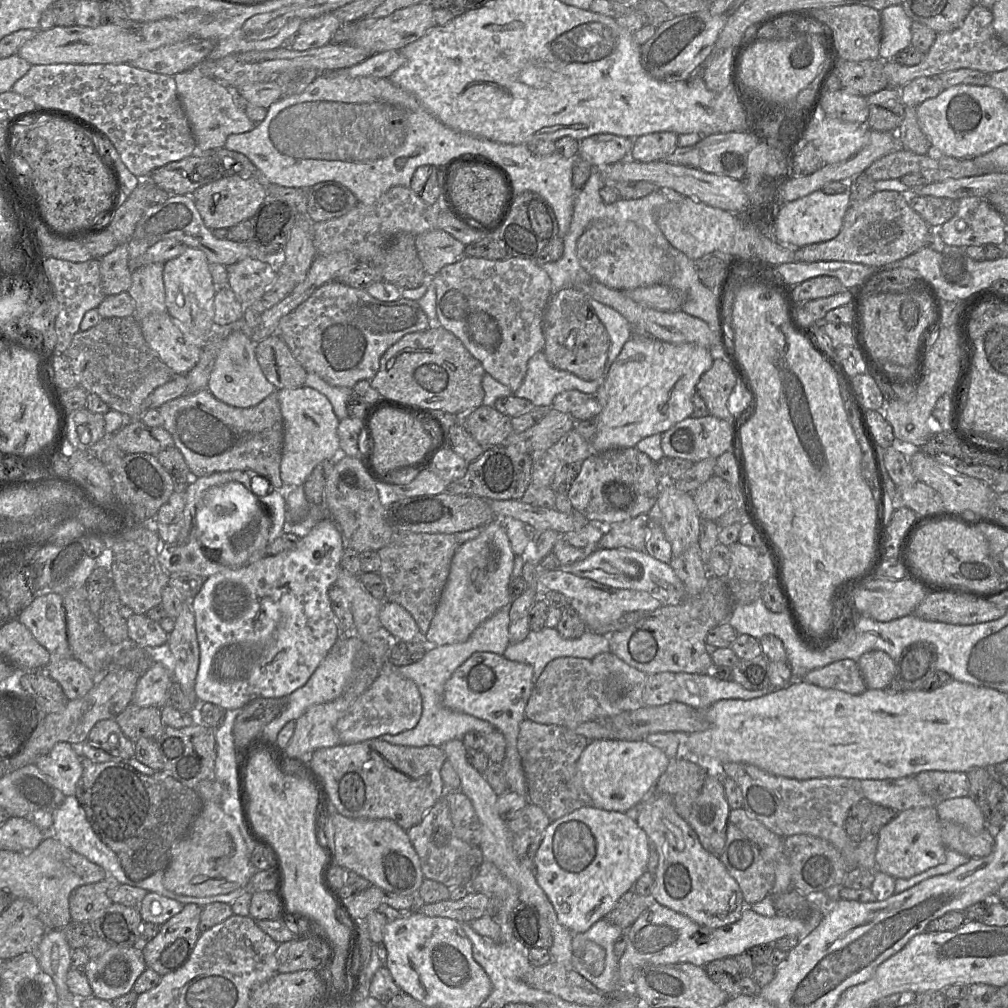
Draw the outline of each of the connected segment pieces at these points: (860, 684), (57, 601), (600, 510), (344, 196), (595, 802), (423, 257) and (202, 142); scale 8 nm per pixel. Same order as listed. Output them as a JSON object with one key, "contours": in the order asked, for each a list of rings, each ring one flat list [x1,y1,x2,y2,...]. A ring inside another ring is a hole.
{"contours":[[[852,659,839,660,822,668,809,671,803,677,803,681,853,695,862,694,868,689,857,662]],[[52,592,35,597,20,611,17,619,54,658,73,657,67,640,66,615,61,594]],[[636,447,617,448,601,453,590,453,582,462,581,469,572,483,567,498,573,511,583,515,590,523,609,526,641,514,647,514,656,504,661,482,655,473,655,462]],[[320,182,309,188,306,215,313,222,326,221,345,215,357,204,356,196,343,184]],[[645,740,590,741,577,761,577,773,593,807,620,813,630,813,651,793,670,763,660,748]],[[431,229,415,236,418,256,427,275,436,275,444,266,465,256,465,245,441,229]],[[191,69,173,77,178,100,196,141,197,152,212,153,223,148,228,136,245,133,256,127,257,124,245,113,248,102,238,94,237,89,229,88]]]}

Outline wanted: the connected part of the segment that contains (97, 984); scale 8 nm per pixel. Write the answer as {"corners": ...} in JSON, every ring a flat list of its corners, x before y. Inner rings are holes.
{"corners":[[109,947,103,954,87,962,84,973,93,996,112,1001,132,991,135,981,145,969,146,964,140,948]]}

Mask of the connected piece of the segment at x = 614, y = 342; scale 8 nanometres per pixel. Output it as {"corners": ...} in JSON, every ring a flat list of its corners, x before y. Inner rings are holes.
{"corners":[[589,297,589,301,601,322,604,324,610,338,610,349,607,362,600,382,608,376,613,362,620,354,624,344,632,337,633,328,628,320,615,309]]}

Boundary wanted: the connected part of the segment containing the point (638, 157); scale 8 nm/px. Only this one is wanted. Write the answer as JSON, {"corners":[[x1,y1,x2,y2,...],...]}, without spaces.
{"corners":[[670,131,649,133,631,139,633,145,629,158,639,162,661,161,678,146,678,135]]}

